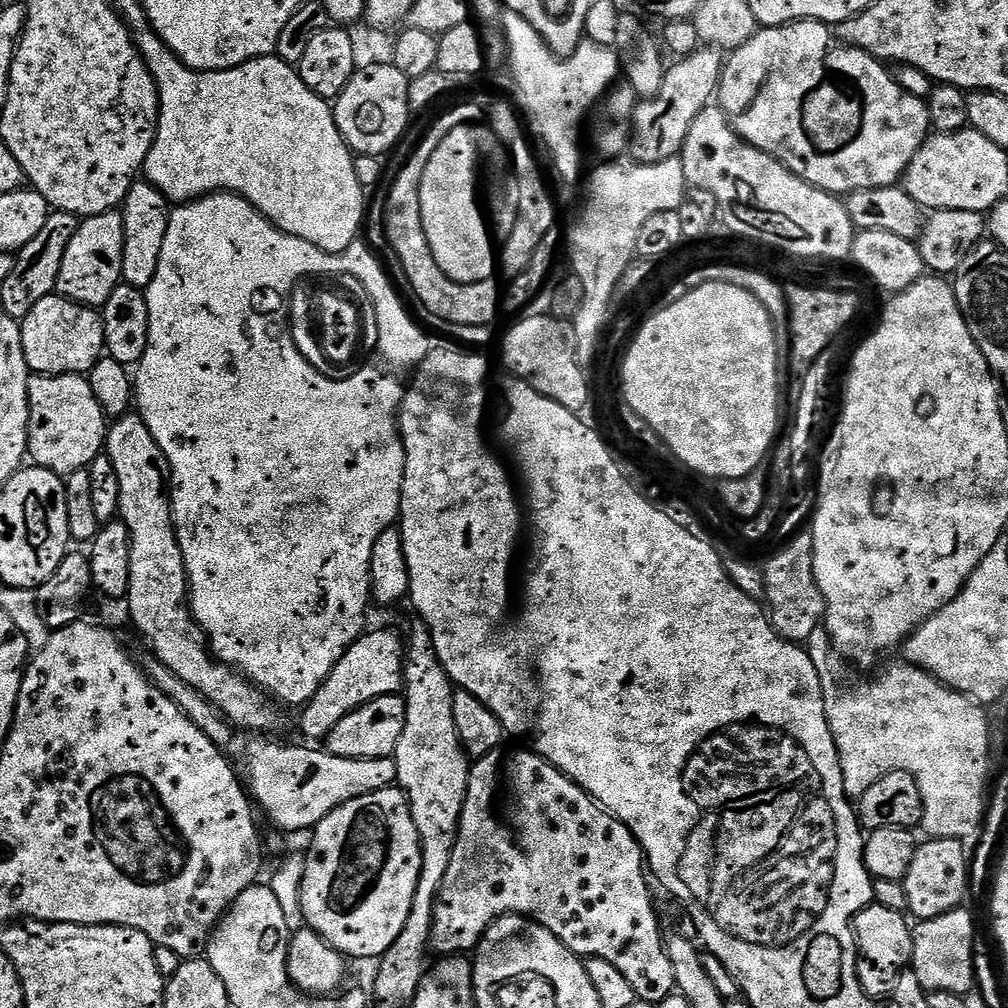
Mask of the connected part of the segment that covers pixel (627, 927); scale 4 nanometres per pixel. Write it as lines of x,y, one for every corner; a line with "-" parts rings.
497,750
481,756
471,765
468,774
468,789
465,791
464,805
460,810
460,824
456,827
456,841
450,854
450,866
446,869
446,876
442,878
440,894
436,897
431,951
433,953
440,952
438,954
441,957
471,953
484,937
487,928
498,917
509,914
527,916
546,930
550,930
550,934
557,936
577,956
581,958
597,956
610,962
610,966
618,966
618,970
622,970
622,974
626,974
626,982
630,982
630,986
634,986
639,999
645,1000
650,1006
659,1006
667,996
676,992
676,983
674,982
674,970
670,966
670,958
666,958
664,936
662,931
660,932
660,920
656,917
655,906
652,905
652,892
648,889
649,877
646,875
646,861
640,843
622,821
614,818
605,808
601,808
592,797
587,796
569,776
565,776
553,764
548,763
547,760
542,759
531,750
504,751

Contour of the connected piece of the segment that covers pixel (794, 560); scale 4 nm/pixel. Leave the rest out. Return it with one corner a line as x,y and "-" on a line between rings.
804,530
801,536
794,537
788,549
778,553
768,565
763,565
762,571
766,612
776,632
784,640
807,642
810,634
824,624
824,599
814,578
811,531

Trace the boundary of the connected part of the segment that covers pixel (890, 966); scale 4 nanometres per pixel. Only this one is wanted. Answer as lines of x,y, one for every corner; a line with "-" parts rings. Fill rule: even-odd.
875,902
868,905
857,914
854,921
856,947
858,949
858,963
856,977
864,987
867,997
893,995
897,980
912,962
912,930
908,924
909,917
903,912
886,910
886,906

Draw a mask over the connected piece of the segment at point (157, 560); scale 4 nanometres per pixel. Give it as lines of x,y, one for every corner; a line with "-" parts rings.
125,414
115,421
116,424
106,432
106,454
114,464
118,474
118,494
120,495
119,523
128,532
130,542
130,586
126,597
128,612
136,623
136,628
148,639
152,647
151,655
162,661
168,669
200,692
208,701
222,713
224,719
236,730
247,730
253,734
264,734
276,724
277,705
272,703
259,689
236,672
235,669
222,665
206,645
206,637
196,626
190,611
190,589
184,574
184,555
176,540
176,528
172,524
172,502
169,489
166,487
168,463
154,442
154,434
146,426
139,414

